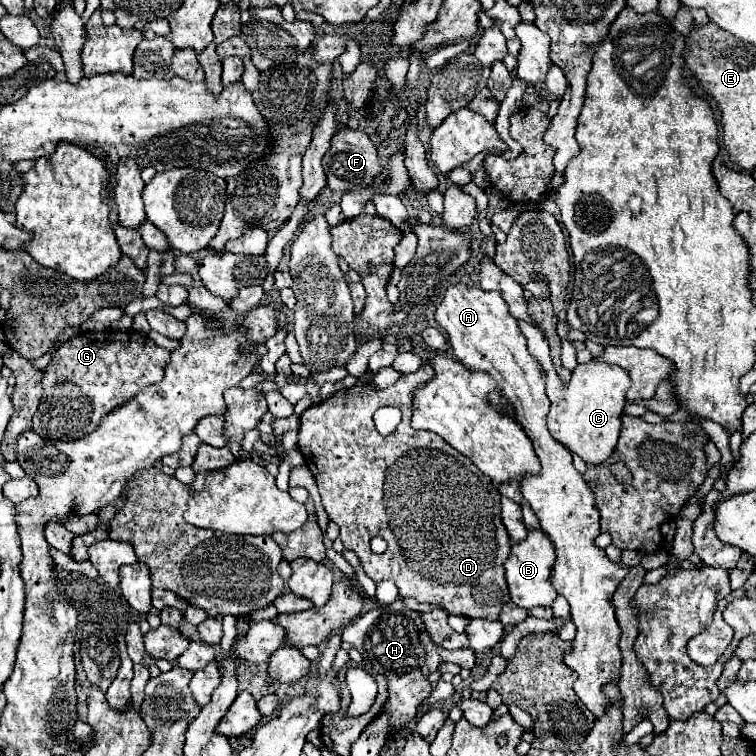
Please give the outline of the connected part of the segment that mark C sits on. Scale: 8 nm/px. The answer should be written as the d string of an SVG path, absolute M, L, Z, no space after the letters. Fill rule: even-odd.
M517 320L523 336L527 338L529 352L539 360L547 372L547 396L551 400L551 412L547 416L547 426L553 438L557 438L565 448L579 454L587 464L601 464L607 460L621 434L621 414L627 406L625 392L631 388L631 376L621 366L613 366L601 360L591 360L583 364L583 380L563 386L549 356L549 344L545 336L529 322Z

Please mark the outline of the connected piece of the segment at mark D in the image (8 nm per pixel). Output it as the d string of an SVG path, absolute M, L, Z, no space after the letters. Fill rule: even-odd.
M427 362L423 364L417 372L411 372L411 374L403 374L393 386L385 388L385 390L379 390L377 386L373 384L355 384L353 388L341 388L339 392L335 392L331 398L327 398L325 402L317 404L317 406L311 406L303 412L301 416L301 428L299 428L299 450L301 454L305 456L307 460L307 468L313 472L315 480L317 480L317 486L319 486L319 494L323 498L323 506L329 514L329 518L341 528L341 540L345 544L345 548L353 550L363 568L365 568L365 574L373 580L373 582L381 582L381 580L391 580L395 582L395 586L399 588L399 594L403 598L415 598L417 602L421 604L431 604L431 606L441 606L443 610L447 610L449 614L461 614L465 618L483 618L483 620L499 620L499 614L501 614L501 608L503 604L509 602L509 590L507 590L507 582L505 582L505 560L509 558L511 554L511 538L507 534L507 528L503 526L501 522L501 494L497 490L497 486L491 482L491 478L487 474L483 474L467 456L463 456L461 452L457 452L451 444L447 444L441 436L437 436L435 432L427 432L427 430L413 430L411 428L411 412L413 412L413 396L415 396L415 390L427 382L431 382L435 378L435 370L433 366ZM381 406L397 406L401 412L403 412L403 418L401 418L401 424L397 426L395 432L391 432L389 436L381 436L377 430L375 430L375 424L373 424L373 412ZM373 536L381 536L385 542L387 542L387 550L385 554L375 554L371 548L369 548L369 540Z

